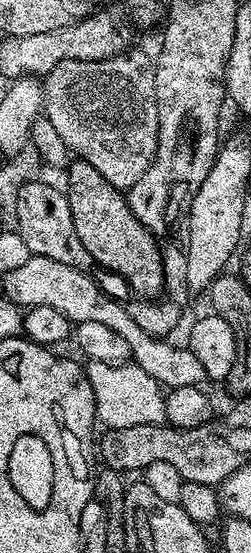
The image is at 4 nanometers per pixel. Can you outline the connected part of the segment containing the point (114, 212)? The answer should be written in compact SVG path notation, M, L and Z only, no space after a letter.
M75 159L66 166L66 173L65 192L69 211L73 215L73 227L77 227L77 239L81 239L88 258L94 264L96 261L97 264L104 265L109 272L116 273L136 293L134 295L136 298L158 298L162 294L159 292L163 289L163 253L159 250L158 243L160 242L157 237L138 221L137 215L130 210L127 204L126 196L112 187L105 179L105 175L97 171L97 167L93 167L88 161Z

